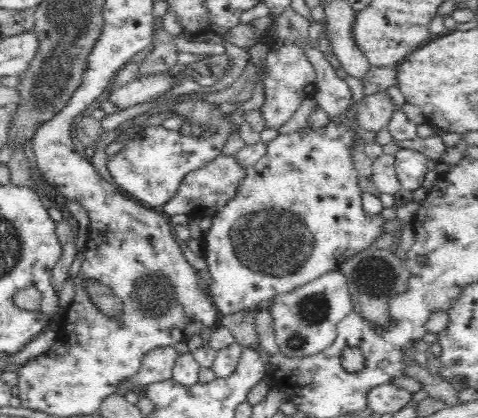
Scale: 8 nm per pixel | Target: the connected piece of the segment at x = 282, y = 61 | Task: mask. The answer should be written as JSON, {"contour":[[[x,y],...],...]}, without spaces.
{"contour":[[[295,44],[271,46],[265,64],[267,71],[263,81],[265,103],[260,109],[265,127],[277,129],[293,117],[305,97],[313,97],[316,92],[316,71],[302,47]]]}

